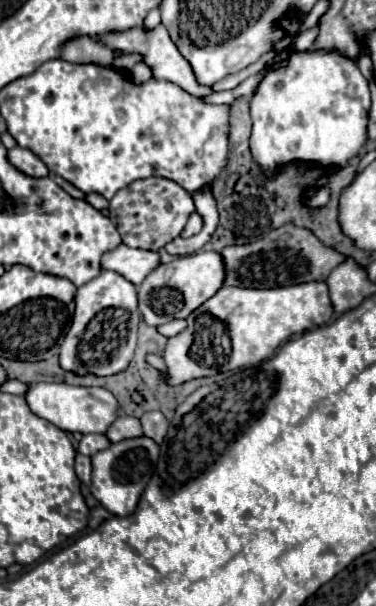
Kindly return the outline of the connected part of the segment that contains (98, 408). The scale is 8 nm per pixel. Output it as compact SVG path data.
M31 383L27 393L25 393L25 401L29 405L29 409L41 417L47 419L49 423L53 423L55 427L63 429L63 431L71 431L71 433L105 433L107 425L111 425L111 421L115 421L117 413L119 413L119 403L117 399L101 387L73 387L73 385L57 385L57 383Z

